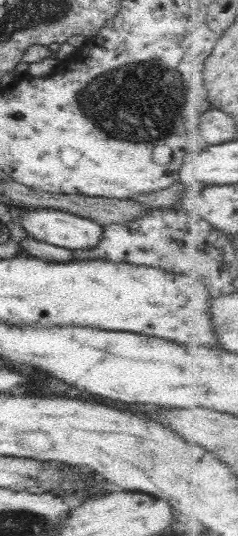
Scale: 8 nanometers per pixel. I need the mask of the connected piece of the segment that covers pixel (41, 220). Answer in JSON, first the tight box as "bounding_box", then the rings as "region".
{"bounding_box":[16,209,102,251],"region":[[[21,209],[16,222],[31,239],[69,251],[93,248],[101,242],[102,228],[88,218],[55,209]]]}

